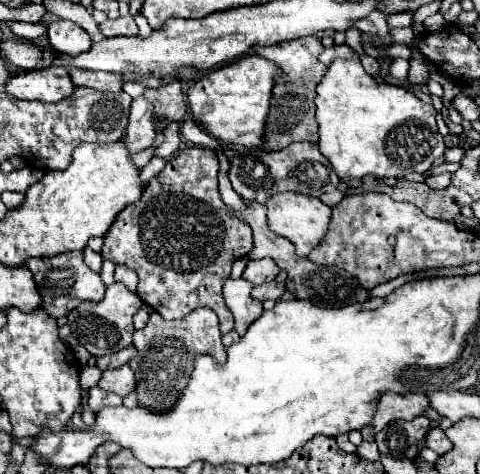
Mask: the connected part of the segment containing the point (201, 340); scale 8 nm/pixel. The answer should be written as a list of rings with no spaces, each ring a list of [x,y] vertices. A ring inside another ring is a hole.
[[[197,308],[189,316],[173,322],[153,312],[147,326],[143,330],[135,330],[133,346],[137,348],[137,356],[131,358],[127,364],[131,366],[137,378],[137,404],[157,414],[169,412],[173,404],[177,404],[179,394],[185,390],[191,378],[193,362],[197,356],[209,354],[215,358],[217,364],[225,364],[227,360],[225,348],[221,344],[217,314],[211,308]]]

